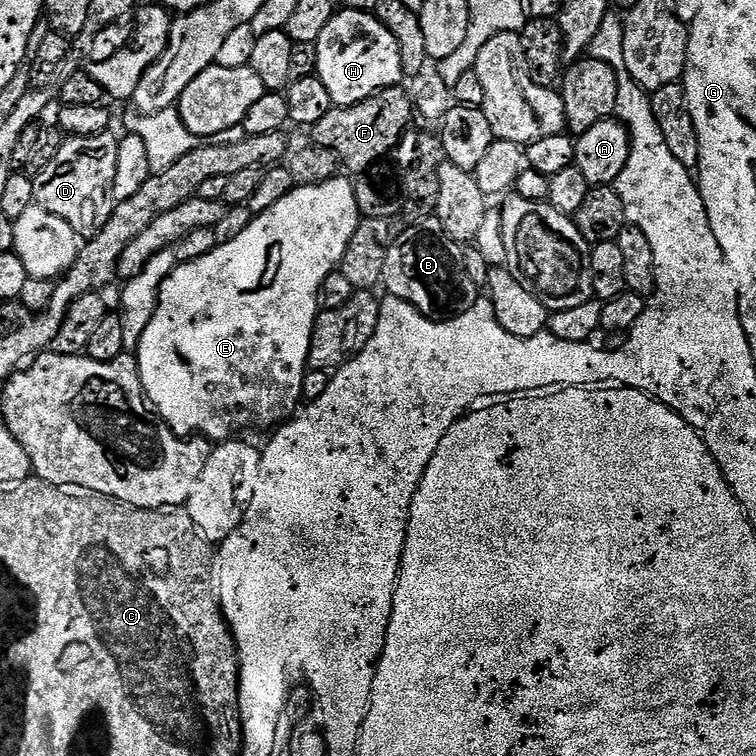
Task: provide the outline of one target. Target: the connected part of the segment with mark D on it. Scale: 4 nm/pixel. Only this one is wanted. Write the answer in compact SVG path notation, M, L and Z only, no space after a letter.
M112 134L99 136L74 136L65 139L65 144L56 152L56 157L34 176L35 203L58 214L81 238L97 236L106 226L114 207L111 193L118 166L120 140Z

